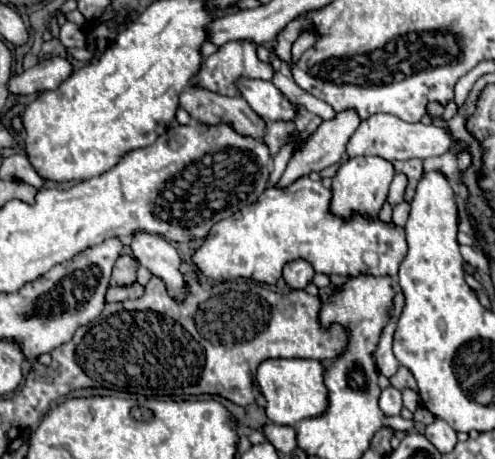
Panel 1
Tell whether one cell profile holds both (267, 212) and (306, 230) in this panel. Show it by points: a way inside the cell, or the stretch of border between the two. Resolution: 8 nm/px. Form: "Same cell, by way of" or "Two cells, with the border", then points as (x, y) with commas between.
Same cell, by way of (290, 208)

